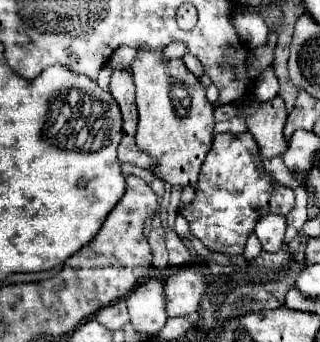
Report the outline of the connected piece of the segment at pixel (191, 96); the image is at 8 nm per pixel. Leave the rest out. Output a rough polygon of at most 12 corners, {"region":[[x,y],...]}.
{"region":[[138,51],[136,145],[196,187],[214,109],[182,59]]}

